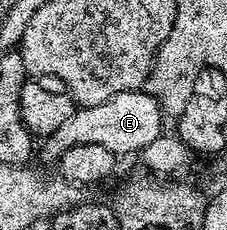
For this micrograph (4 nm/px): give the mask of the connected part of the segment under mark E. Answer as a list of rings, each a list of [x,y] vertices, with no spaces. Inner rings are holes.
[[[140,89],[122,91],[122,95],[110,95],[106,103],[77,108],[76,113],[70,119],[66,119],[62,127],[58,127],[58,131],[43,138],[45,159],[52,163],[59,162],[65,151],[82,143],[98,143],[117,155],[139,154],[150,143],[154,143],[154,139],[162,135],[160,105],[150,94],[144,92]]]

